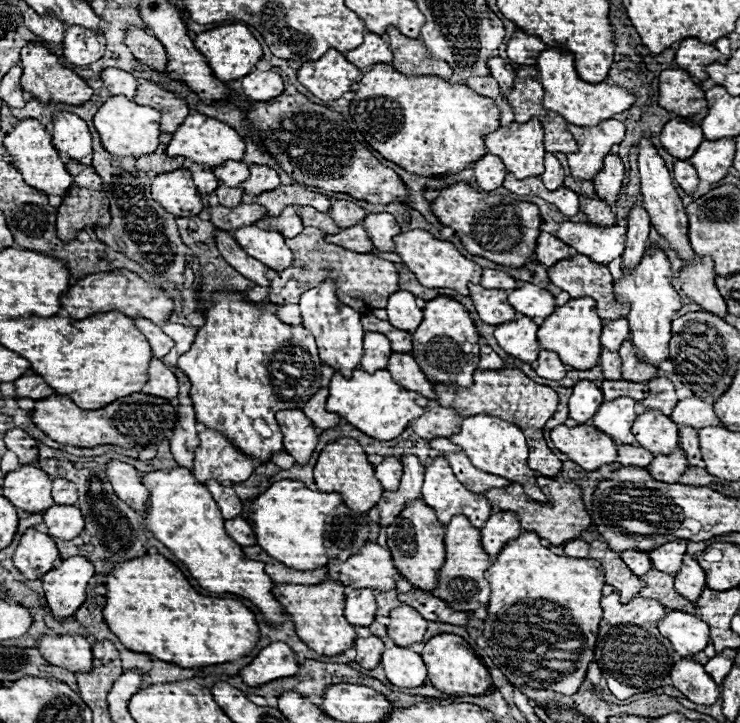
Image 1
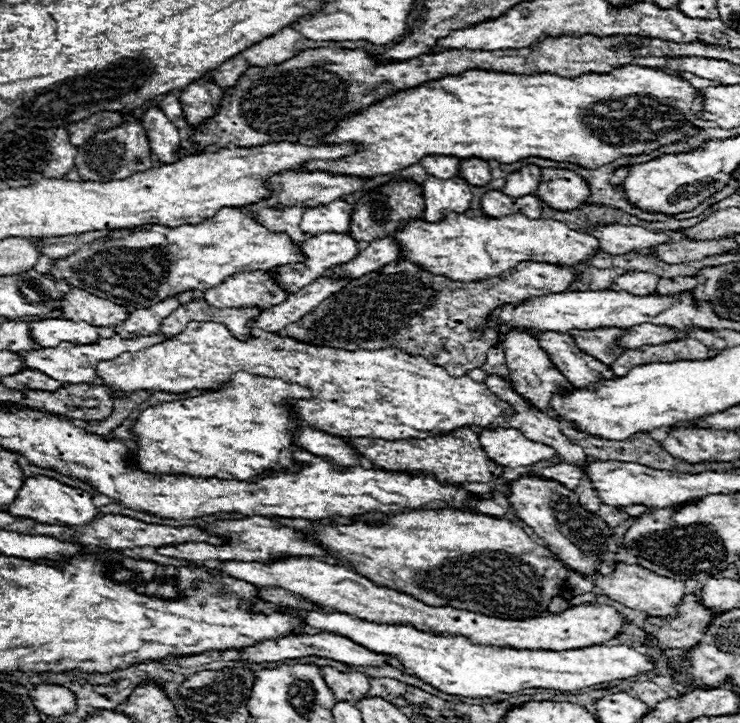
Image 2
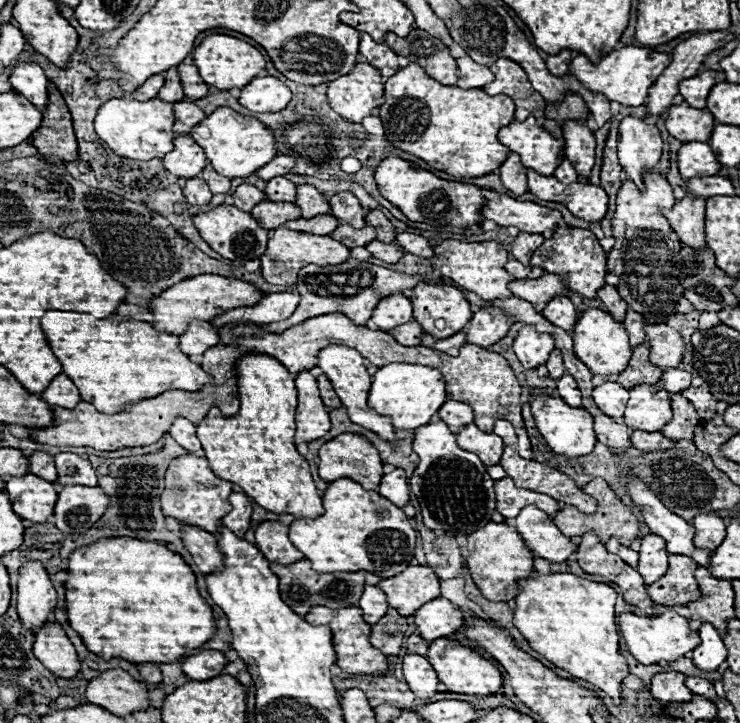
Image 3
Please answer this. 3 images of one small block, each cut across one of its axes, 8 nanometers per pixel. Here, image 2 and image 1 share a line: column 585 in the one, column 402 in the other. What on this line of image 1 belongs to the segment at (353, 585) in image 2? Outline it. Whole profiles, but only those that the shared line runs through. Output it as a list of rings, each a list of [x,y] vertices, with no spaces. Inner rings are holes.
[[[402,604],[390,612],[390,620],[388,638],[392,638],[398,646],[408,648],[410,644],[422,642],[428,620],[424,620],[414,608]]]

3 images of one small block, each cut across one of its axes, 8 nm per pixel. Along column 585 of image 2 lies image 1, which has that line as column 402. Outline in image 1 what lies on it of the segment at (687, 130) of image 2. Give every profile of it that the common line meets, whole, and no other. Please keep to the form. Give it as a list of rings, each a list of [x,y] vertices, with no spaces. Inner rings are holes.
[[[376,64],[362,76],[350,114],[374,150],[420,176],[456,174],[468,168],[488,154],[484,138],[500,126],[494,100],[436,76],[404,76],[390,64]]]

